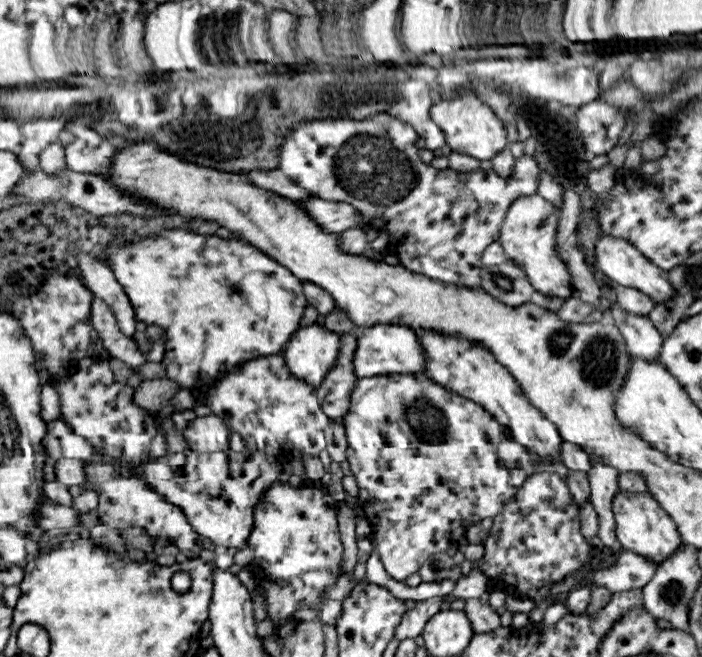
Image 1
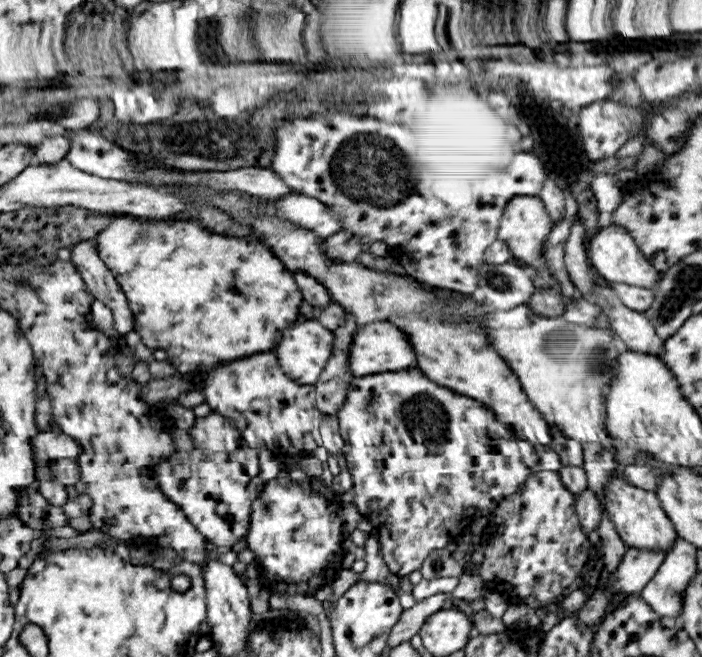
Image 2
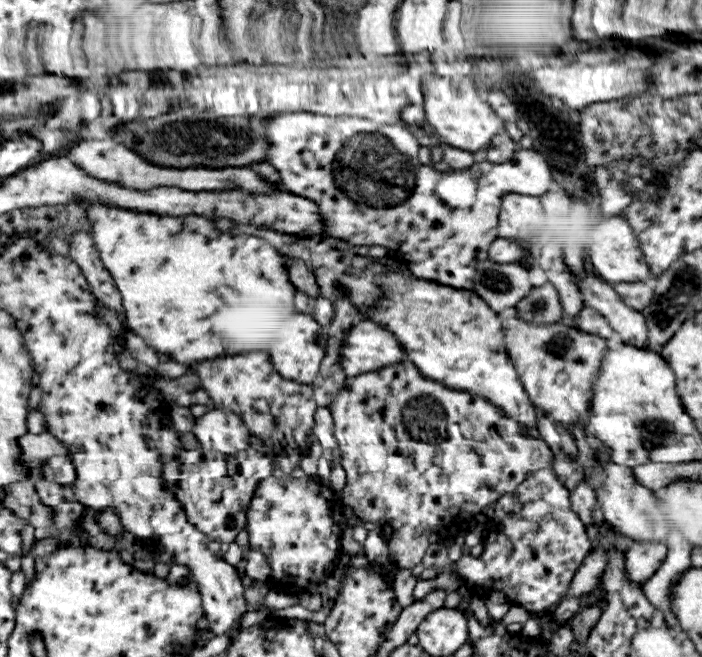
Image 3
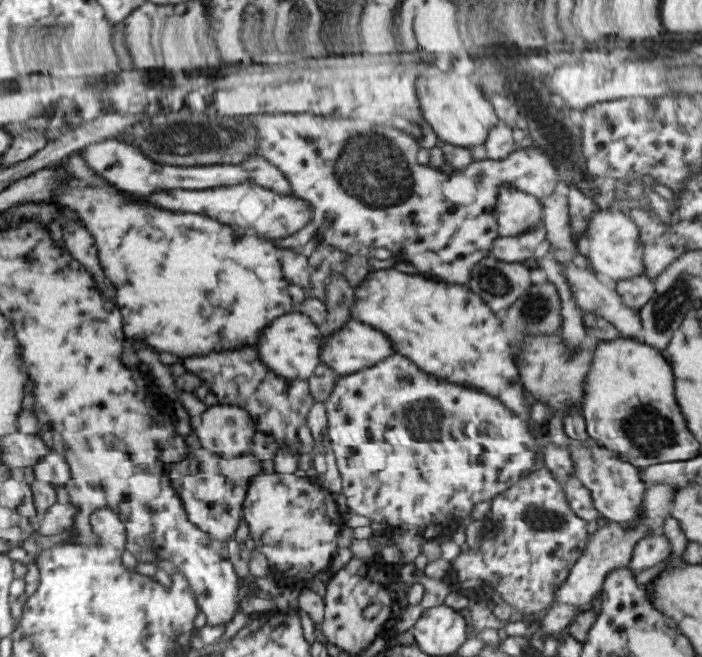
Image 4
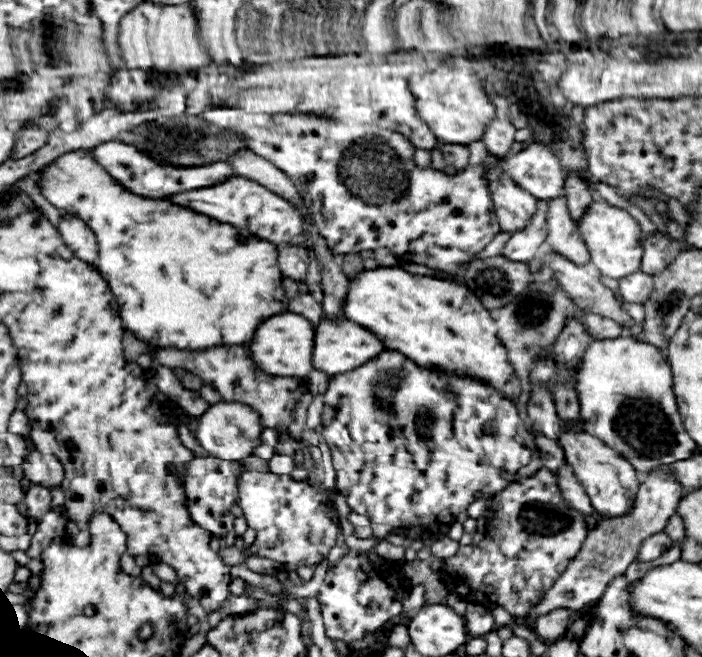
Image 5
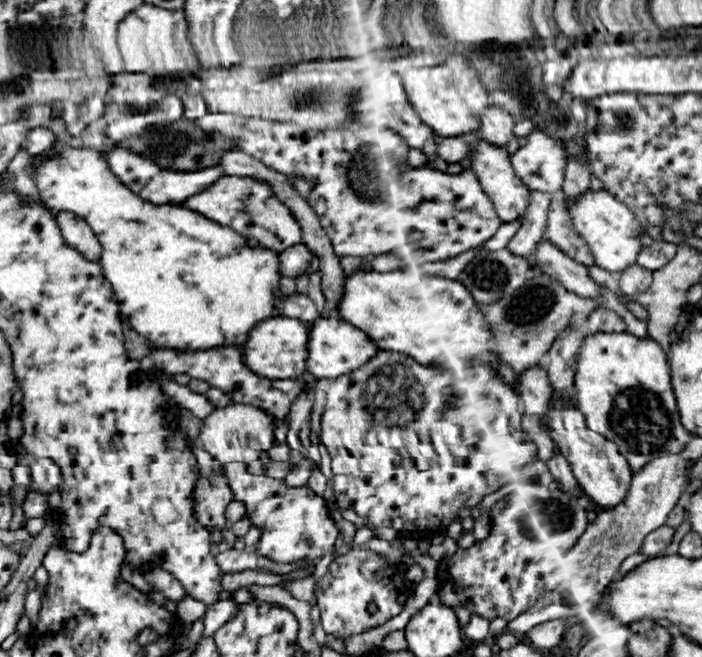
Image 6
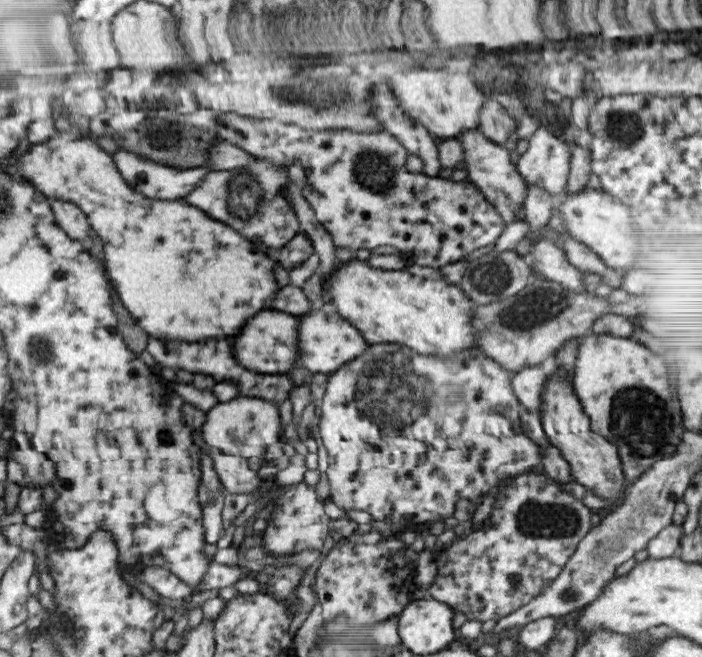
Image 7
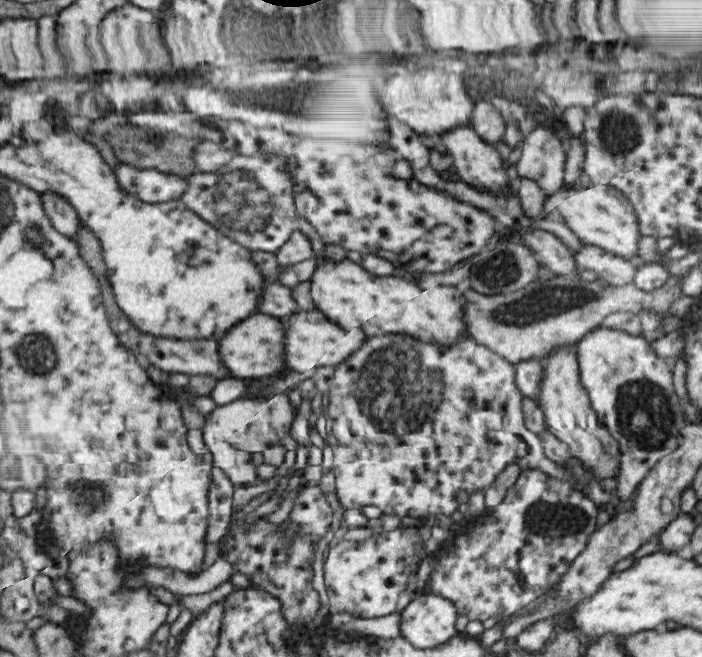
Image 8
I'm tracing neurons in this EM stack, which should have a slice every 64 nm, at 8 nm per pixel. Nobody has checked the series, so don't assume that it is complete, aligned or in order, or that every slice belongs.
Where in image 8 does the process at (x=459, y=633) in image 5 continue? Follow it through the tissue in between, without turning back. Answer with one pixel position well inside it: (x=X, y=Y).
(x=428, y=621)

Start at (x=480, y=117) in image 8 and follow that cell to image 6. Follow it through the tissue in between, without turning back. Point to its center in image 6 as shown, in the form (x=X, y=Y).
(x=495, y=126)

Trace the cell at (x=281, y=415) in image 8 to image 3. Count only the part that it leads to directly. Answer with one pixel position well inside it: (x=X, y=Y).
(x=221, y=431)

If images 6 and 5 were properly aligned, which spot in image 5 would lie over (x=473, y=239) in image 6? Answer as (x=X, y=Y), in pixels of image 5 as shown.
(x=475, y=243)

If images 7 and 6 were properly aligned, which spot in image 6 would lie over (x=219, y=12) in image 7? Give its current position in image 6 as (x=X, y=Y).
(x=221, y=16)

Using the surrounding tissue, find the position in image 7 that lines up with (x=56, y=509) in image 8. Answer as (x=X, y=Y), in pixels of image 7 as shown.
(x=62, y=505)

